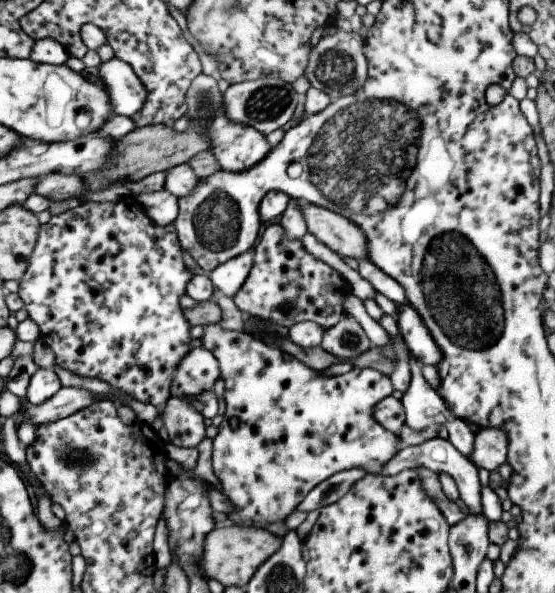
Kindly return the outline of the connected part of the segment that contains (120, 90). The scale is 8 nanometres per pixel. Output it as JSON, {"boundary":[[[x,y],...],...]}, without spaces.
{"boundary":[[[112,57],[100,63],[97,69],[97,79],[108,92],[112,113],[130,117],[142,108],[146,90],[126,62]]]}

